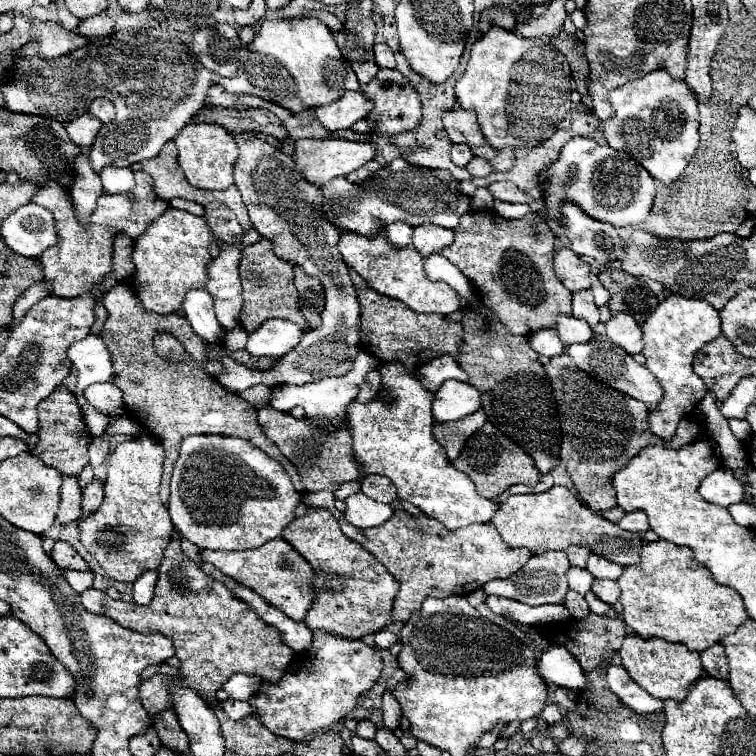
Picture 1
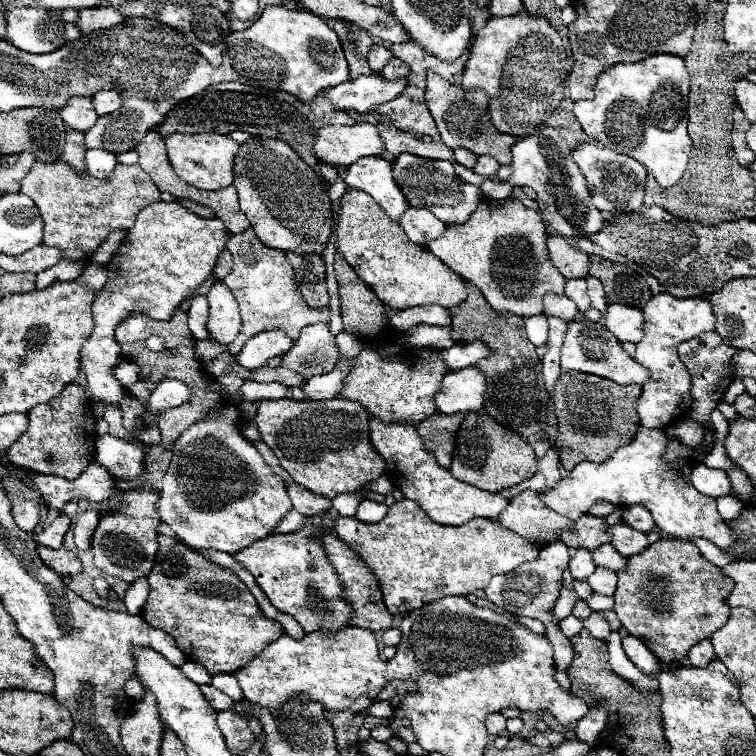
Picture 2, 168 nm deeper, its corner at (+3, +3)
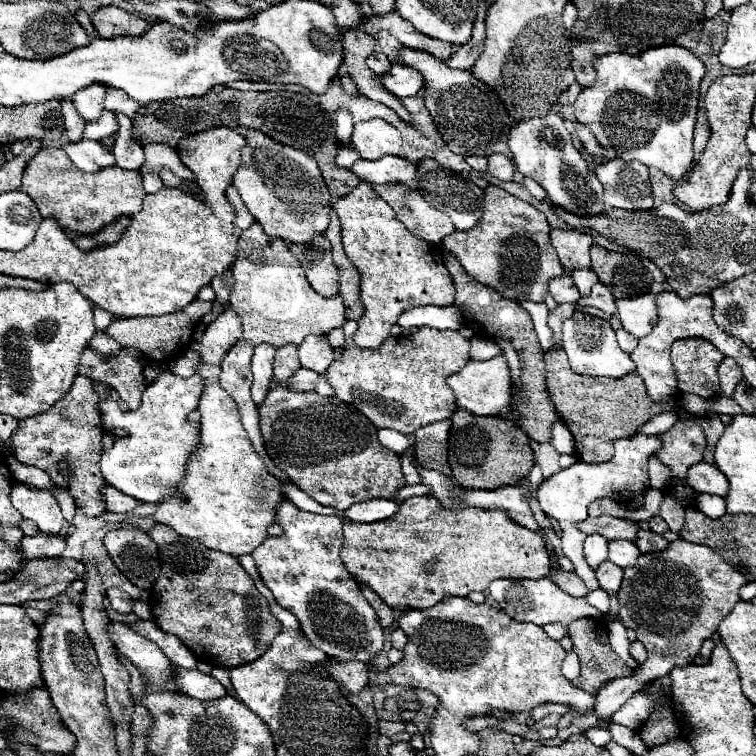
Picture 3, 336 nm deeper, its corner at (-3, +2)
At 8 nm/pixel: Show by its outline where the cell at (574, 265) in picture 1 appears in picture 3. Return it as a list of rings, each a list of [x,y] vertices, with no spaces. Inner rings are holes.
[[[553,228],[551,230],[551,244],[557,250],[561,264],[567,270],[591,266],[591,260],[589,260],[589,248],[593,244],[591,234]]]

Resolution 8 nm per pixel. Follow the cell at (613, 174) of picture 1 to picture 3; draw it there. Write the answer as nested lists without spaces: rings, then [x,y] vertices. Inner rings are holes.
[[[609,160],[595,168],[595,176],[605,188],[605,204],[623,210],[653,208],[649,170],[641,162]]]

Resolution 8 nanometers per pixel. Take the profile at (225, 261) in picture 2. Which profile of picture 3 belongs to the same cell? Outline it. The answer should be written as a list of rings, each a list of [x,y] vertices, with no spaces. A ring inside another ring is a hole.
[[[227,270],[227,272],[223,272],[221,276],[217,276],[213,282],[211,282],[211,286],[213,286],[213,290],[215,290],[215,294],[217,294],[217,302],[219,304],[227,304],[229,302],[229,294],[231,294],[231,290],[233,290],[233,282],[235,282],[235,278],[233,278],[233,274],[231,274],[231,270]]]

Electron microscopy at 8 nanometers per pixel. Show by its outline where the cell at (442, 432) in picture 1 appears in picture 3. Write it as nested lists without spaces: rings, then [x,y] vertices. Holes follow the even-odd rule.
[[[441,420],[435,424],[427,424],[415,432],[415,456],[421,468],[443,472],[451,476],[451,468],[447,464],[447,440],[449,440],[449,420]]]

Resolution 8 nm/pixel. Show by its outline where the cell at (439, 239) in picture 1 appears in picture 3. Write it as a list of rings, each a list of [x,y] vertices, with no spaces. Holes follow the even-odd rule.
[[[373,184],[373,190],[395,210],[397,218],[421,240],[439,244],[445,236],[455,232],[451,218],[429,206],[421,192],[407,188],[405,184]]]

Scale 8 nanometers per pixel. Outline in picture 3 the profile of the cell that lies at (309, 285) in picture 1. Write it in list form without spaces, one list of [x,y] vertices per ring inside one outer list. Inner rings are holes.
[[[315,236],[307,244],[289,244],[289,250],[299,258],[309,284],[323,296],[337,294],[339,268],[331,258],[331,244],[325,236]]]

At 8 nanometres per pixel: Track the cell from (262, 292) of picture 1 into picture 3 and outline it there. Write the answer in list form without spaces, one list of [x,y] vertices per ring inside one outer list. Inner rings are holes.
[[[253,224],[247,228],[239,238],[239,256],[231,268],[235,278],[235,288],[231,292],[231,308],[239,314],[239,320],[243,324],[243,338],[257,346],[263,342],[273,344],[275,348],[283,344],[301,344],[307,334],[329,334],[333,328],[341,328],[345,322],[345,304],[339,294],[325,298],[317,294],[311,284],[305,278],[305,272],[299,264],[299,260],[291,254],[287,244],[281,238],[271,238],[263,232],[261,224]]]

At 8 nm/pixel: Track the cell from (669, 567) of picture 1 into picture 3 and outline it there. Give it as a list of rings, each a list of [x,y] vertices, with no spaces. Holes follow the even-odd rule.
[[[675,540],[667,550],[655,554],[641,554],[637,564],[625,570],[621,588],[617,592],[619,598],[619,620],[637,632],[637,640],[647,648],[647,660],[633,672],[629,678],[615,678],[607,682],[595,696],[595,714],[599,722],[611,720],[611,716],[629,700],[631,694],[643,690],[643,684],[649,684],[655,678],[667,676],[673,668],[681,668],[693,662],[703,640],[711,638],[717,632],[719,622],[733,610],[739,598],[739,588],[747,584],[747,580],[717,552],[707,546],[691,544],[687,540]]]

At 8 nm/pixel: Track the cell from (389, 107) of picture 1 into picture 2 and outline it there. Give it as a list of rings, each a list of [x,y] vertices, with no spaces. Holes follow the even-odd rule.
[[[393,57],[393,59],[383,67],[383,71],[381,71],[379,75],[381,75],[381,79],[385,79],[385,81],[407,79],[407,75],[409,75],[409,67],[405,67],[405,63],[401,63],[401,59]]]

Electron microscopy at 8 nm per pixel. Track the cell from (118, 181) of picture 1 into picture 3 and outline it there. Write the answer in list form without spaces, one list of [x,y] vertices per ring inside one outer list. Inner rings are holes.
[[[91,140],[67,142],[63,144],[63,150],[67,152],[69,160],[83,172],[97,172],[99,168],[107,168],[115,164],[115,156],[107,152],[99,142],[91,142]]]

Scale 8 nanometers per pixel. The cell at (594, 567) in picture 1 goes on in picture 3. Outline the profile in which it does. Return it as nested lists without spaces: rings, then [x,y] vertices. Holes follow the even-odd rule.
[[[611,540],[609,542],[609,560],[621,568],[635,566],[639,558],[639,548],[631,540]]]

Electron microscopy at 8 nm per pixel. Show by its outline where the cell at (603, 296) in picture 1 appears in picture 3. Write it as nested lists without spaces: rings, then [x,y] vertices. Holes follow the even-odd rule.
[[[597,282],[597,284],[591,288],[591,292],[579,300],[579,304],[581,304],[581,306],[599,308],[599,310],[603,310],[605,314],[615,314],[615,312],[617,312],[613,294],[611,294],[609,288],[603,286],[601,282]]]

